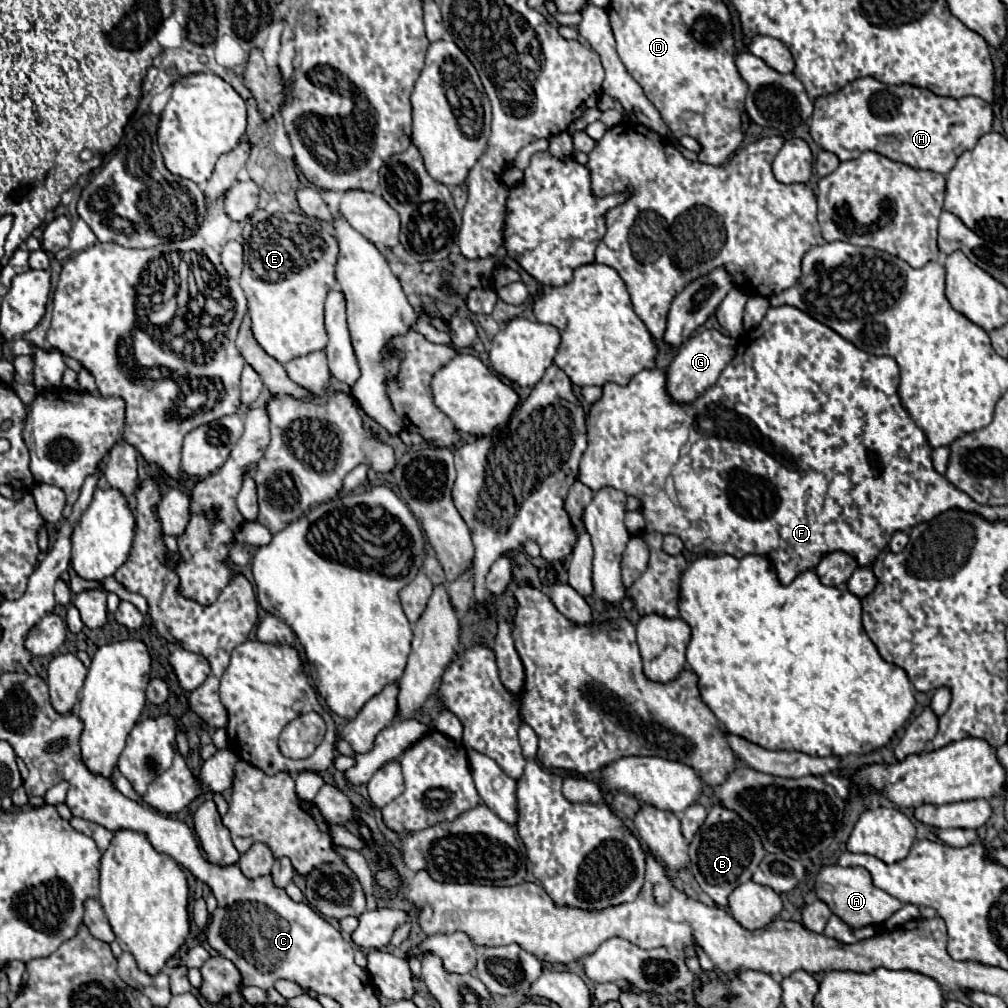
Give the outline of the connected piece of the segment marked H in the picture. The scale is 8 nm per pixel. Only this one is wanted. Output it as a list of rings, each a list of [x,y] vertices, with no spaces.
[[[859,78],[855,82],[849,82],[845,88],[815,100],[809,132],[811,132],[811,138],[823,150],[837,154],[841,162],[859,158],[859,154],[863,154],[865,150],[871,150],[889,160],[903,162],[911,168],[947,174],[965,150],[971,150],[983,134],[991,132],[991,122],[993,122],[993,110],[981,98],[965,96],[955,100],[955,98],[935,96],[929,90],[919,90],[915,86],[905,86],[905,84],[887,86],[875,78]]]

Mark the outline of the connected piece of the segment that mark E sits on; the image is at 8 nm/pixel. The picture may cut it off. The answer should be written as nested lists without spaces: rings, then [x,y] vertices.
[[[257,210],[249,218],[249,224],[253,228],[251,228],[251,236],[243,244],[245,268],[241,274],[241,288],[247,296],[255,340],[269,356],[273,356],[281,364],[315,350],[323,350],[327,346],[327,332],[323,328],[323,302],[327,292],[337,282],[335,262],[339,250],[335,238],[321,226],[319,220],[307,218],[301,212],[267,214],[265,210]]]

